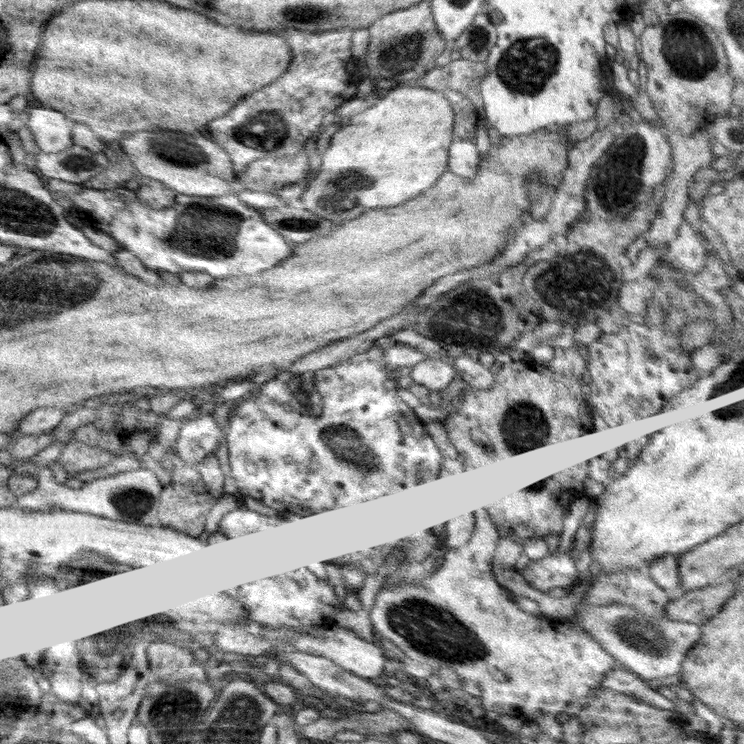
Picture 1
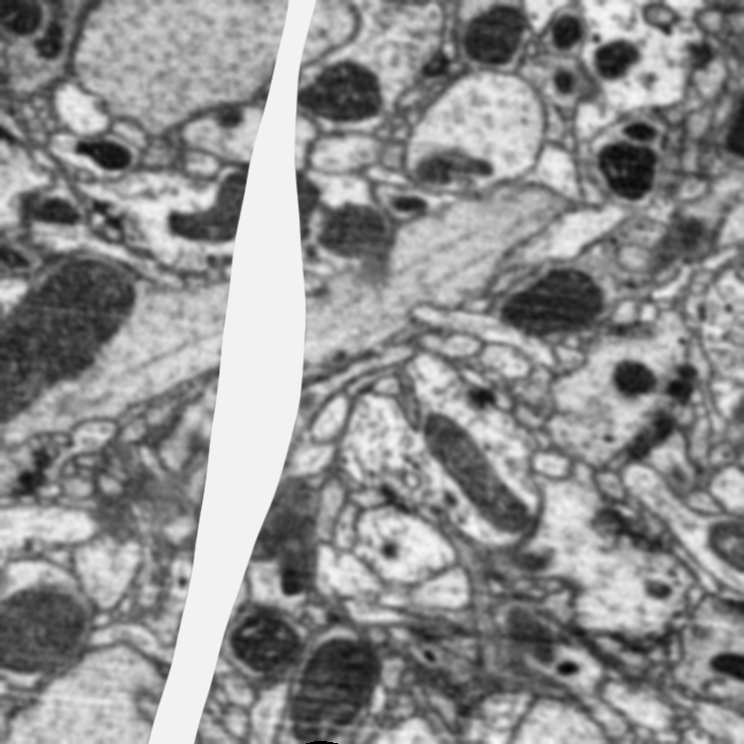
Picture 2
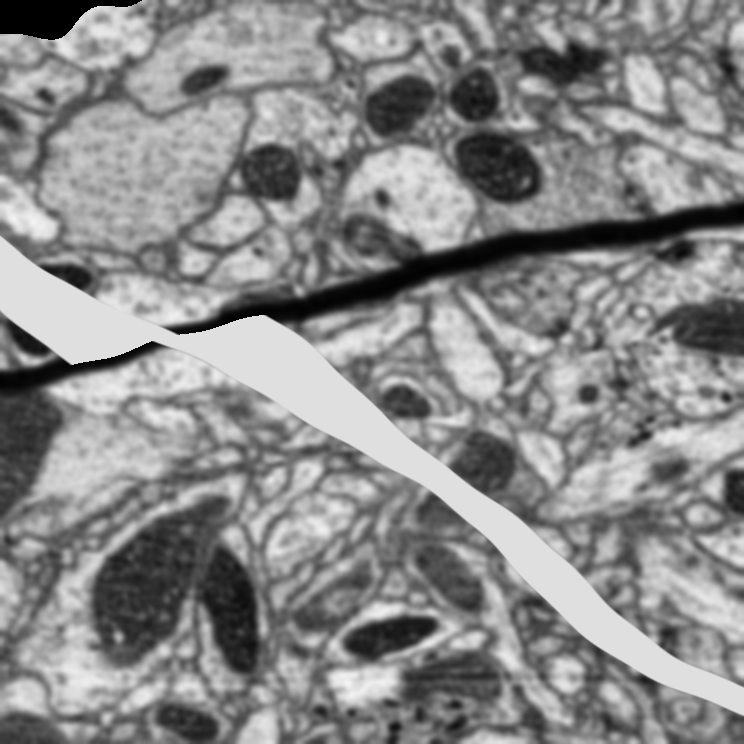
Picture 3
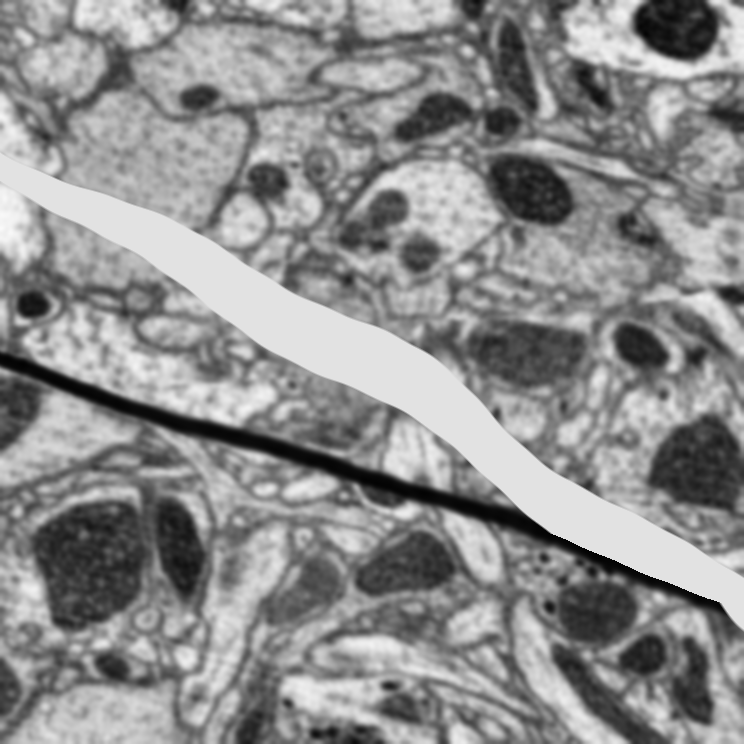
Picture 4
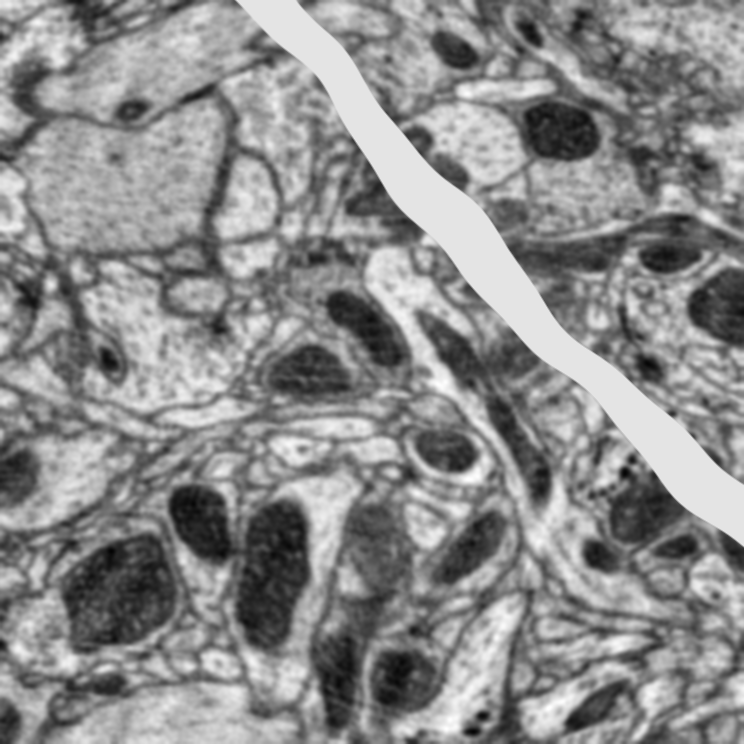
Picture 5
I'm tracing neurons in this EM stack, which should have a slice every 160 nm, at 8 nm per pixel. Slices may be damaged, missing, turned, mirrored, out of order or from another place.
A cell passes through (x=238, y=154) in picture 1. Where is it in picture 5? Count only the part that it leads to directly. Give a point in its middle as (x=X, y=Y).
(x=280, y=109)

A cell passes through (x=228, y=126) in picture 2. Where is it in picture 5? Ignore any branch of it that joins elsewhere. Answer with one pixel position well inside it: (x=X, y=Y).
(x=253, y=200)

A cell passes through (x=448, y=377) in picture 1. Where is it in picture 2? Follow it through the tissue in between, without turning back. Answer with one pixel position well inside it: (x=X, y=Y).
(x=507, y=360)

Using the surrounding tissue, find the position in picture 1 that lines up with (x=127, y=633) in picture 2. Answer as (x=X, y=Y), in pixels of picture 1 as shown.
(x=82, y=705)

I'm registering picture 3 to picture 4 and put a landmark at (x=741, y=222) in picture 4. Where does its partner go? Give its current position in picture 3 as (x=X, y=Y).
(x=743, y=170)

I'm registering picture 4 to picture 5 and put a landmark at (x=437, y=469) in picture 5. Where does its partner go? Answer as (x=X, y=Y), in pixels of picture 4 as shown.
(x=381, y=508)

